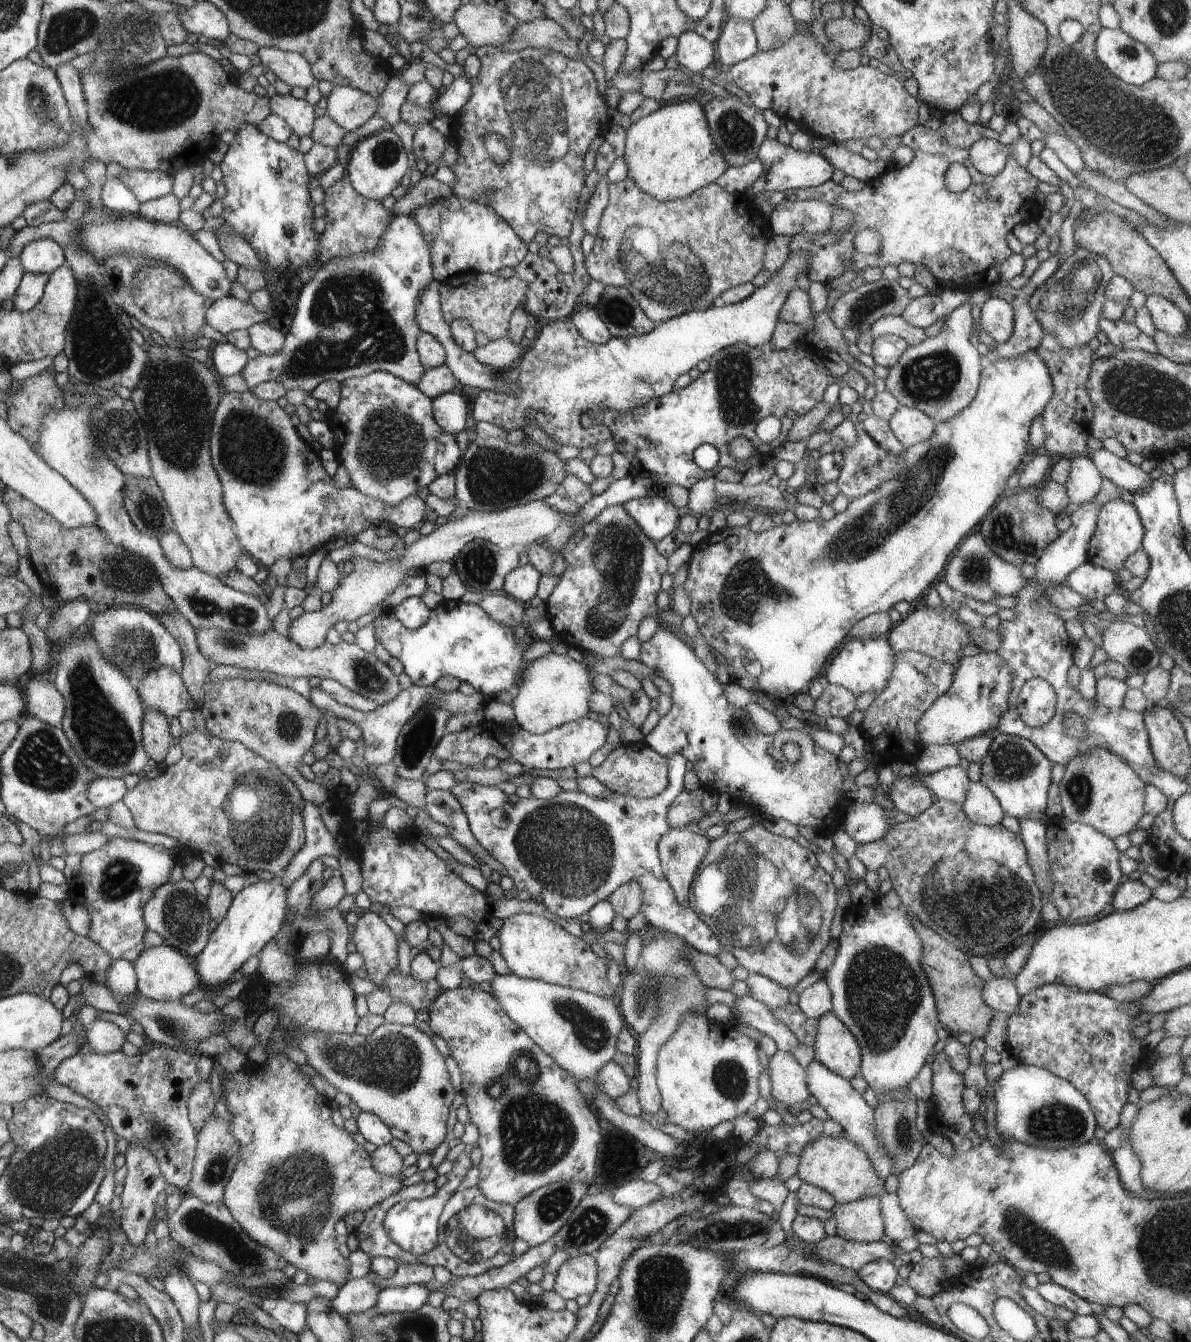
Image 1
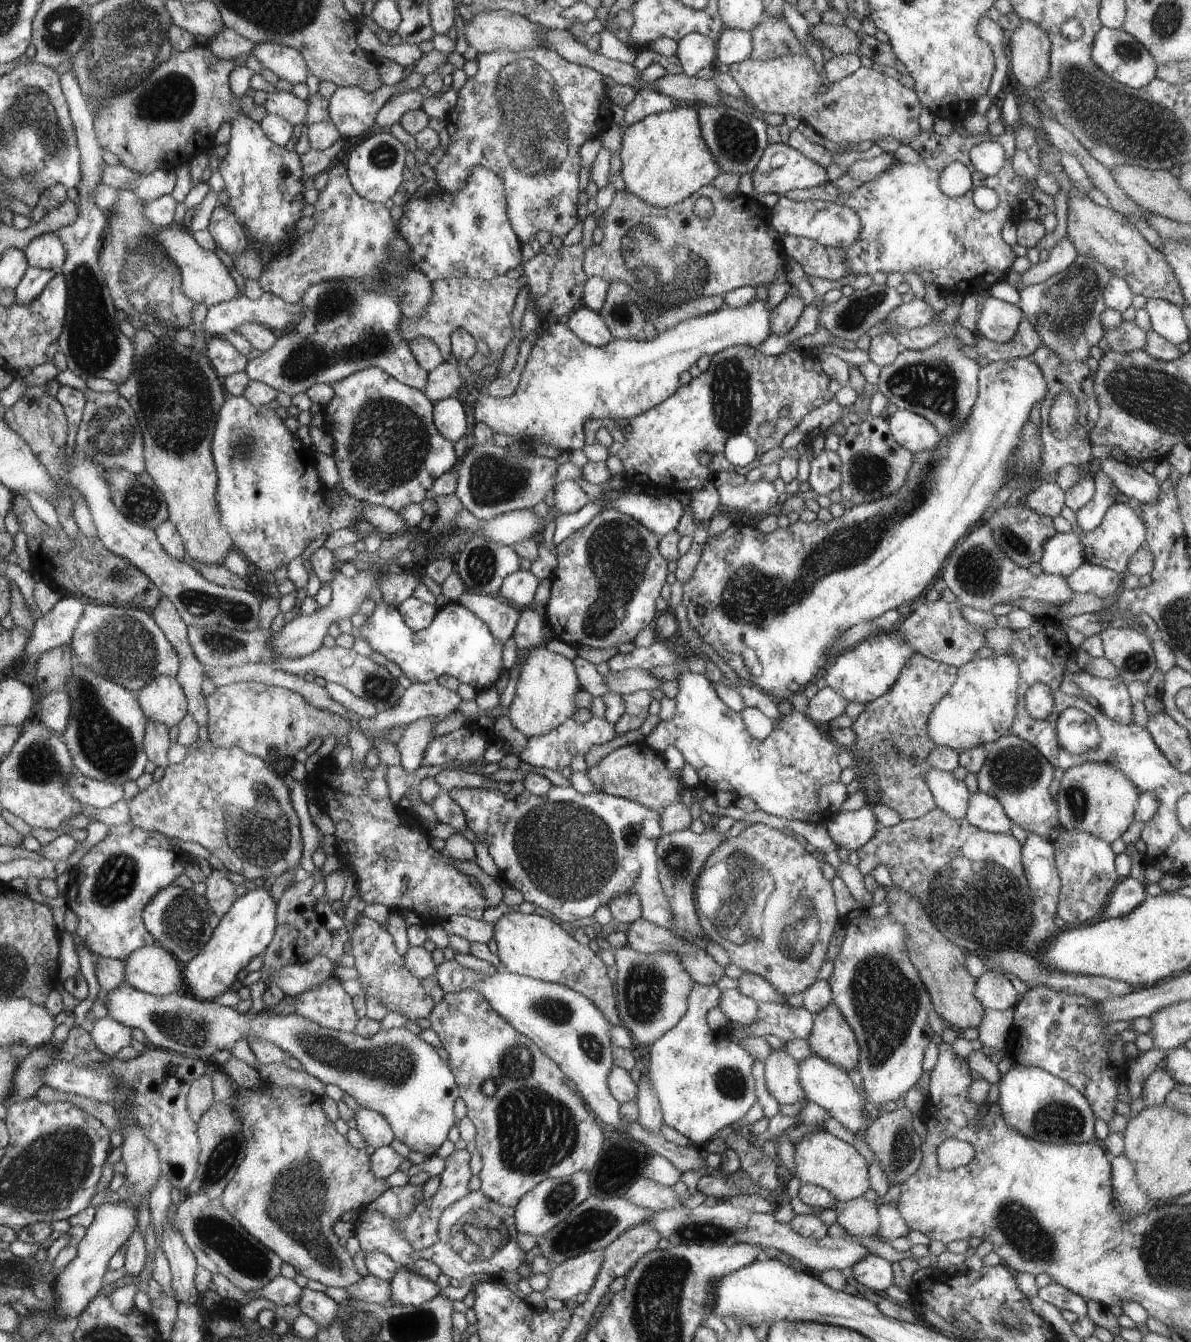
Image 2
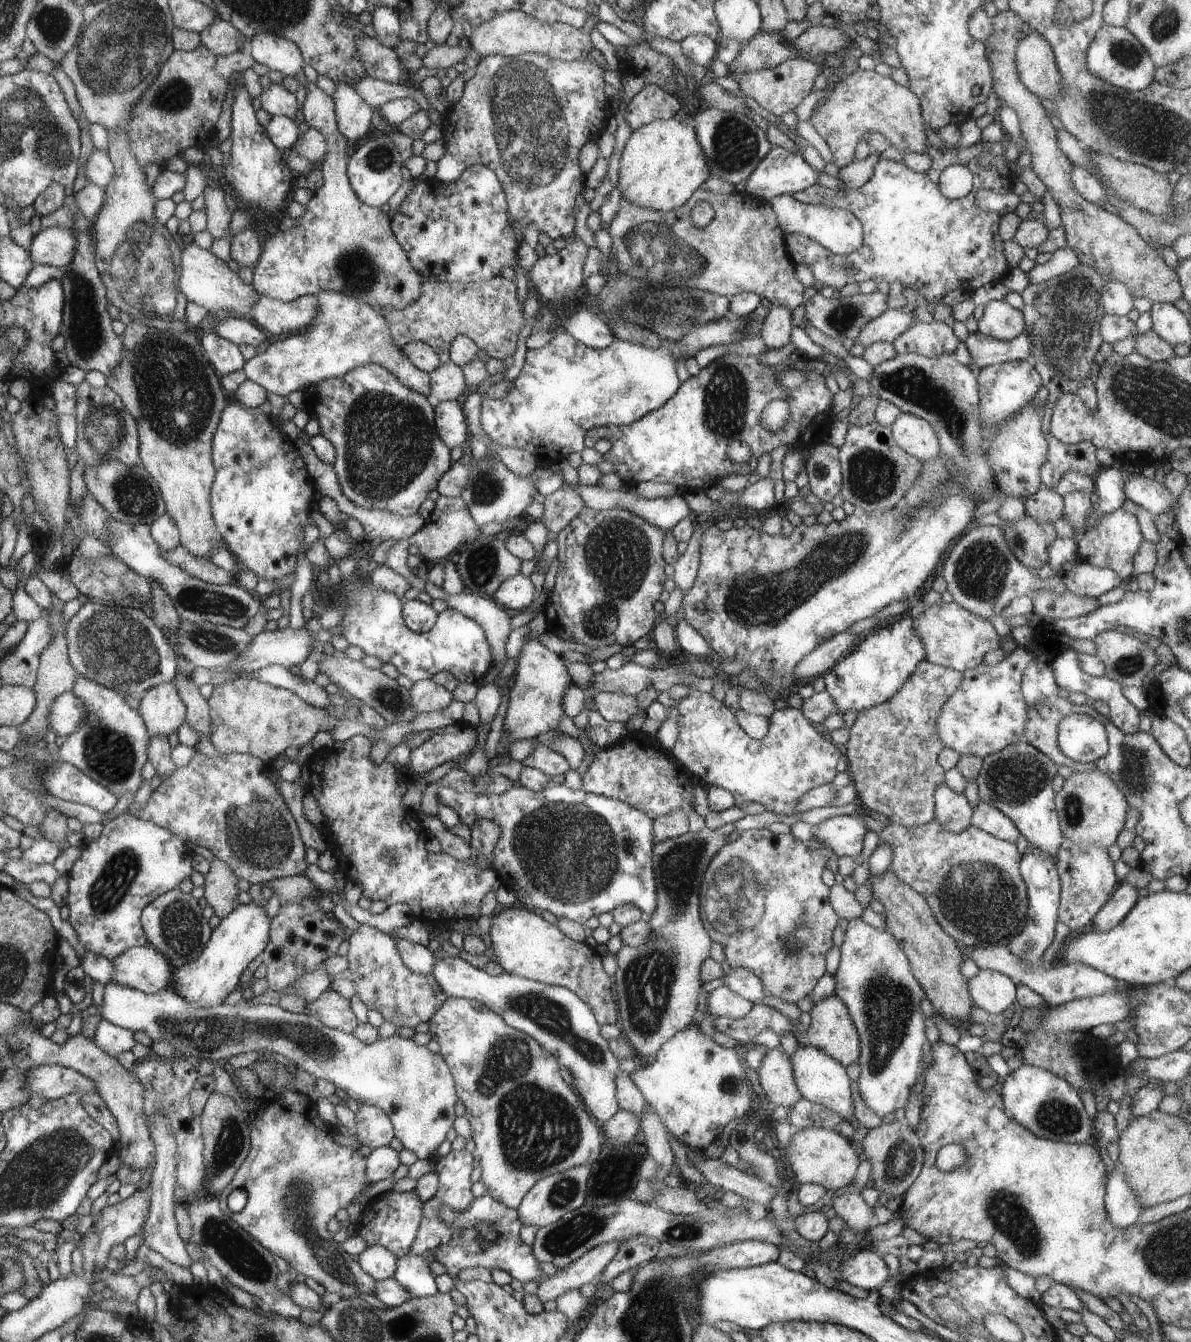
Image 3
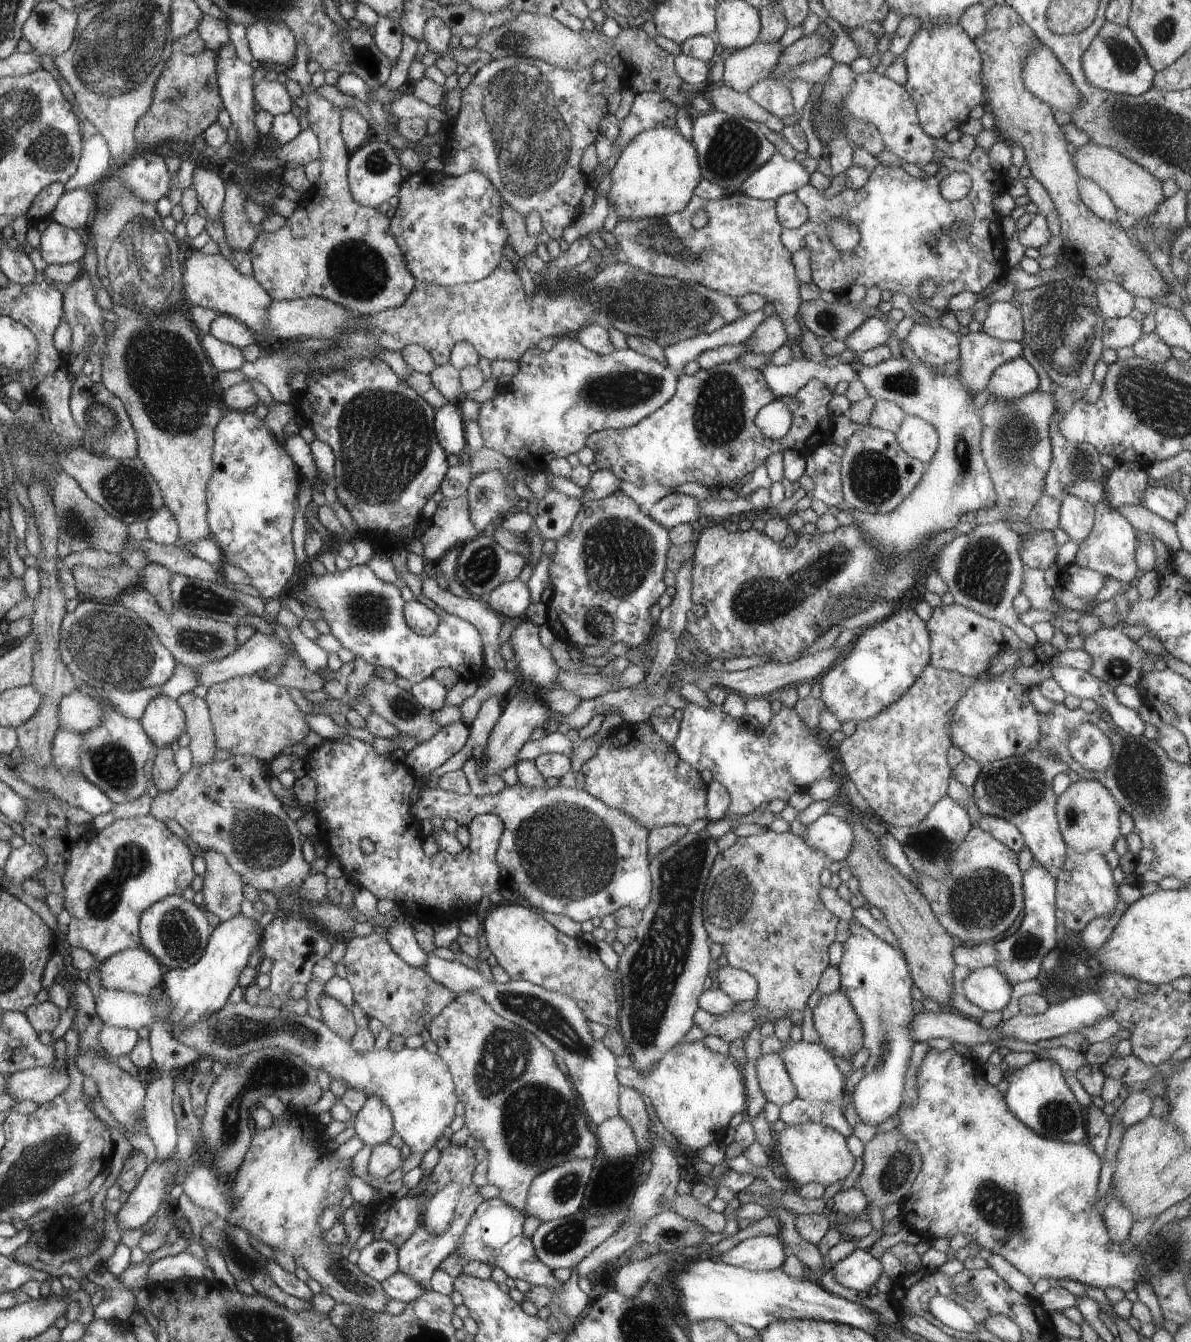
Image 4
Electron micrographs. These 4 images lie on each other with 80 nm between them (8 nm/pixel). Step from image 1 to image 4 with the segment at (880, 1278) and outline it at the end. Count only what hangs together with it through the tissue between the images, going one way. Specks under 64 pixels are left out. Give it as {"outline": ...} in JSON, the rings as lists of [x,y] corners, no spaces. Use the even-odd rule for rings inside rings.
{"outline":[[[856,1249],[843,1260],[836,1263],[833,1275],[842,1286],[857,1291],[868,1291],[870,1286],[876,1285],[883,1273],[880,1260],[873,1258],[868,1251]]]}

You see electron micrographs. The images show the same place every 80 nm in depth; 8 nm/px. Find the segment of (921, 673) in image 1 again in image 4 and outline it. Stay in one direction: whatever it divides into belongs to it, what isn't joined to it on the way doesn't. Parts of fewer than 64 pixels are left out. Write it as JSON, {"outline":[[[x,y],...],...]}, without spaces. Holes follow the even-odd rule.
{"outline":[[[928,665],[915,683],[884,712],[857,724],[851,737],[838,746],[846,778],[856,784],[858,792],[874,810],[877,820],[888,829],[916,826],[930,809],[947,794],[951,776],[948,749],[952,748],[950,725],[959,699],[974,684],[971,676]]]}

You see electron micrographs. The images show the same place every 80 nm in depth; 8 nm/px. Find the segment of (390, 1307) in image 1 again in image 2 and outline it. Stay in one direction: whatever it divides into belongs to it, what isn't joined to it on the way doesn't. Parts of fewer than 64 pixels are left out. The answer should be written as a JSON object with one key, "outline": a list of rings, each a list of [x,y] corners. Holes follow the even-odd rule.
{"outline":[[[398,1266],[398,1271],[389,1281],[392,1285],[392,1305],[420,1306],[432,1300],[441,1292],[436,1281],[413,1273],[404,1267]]]}

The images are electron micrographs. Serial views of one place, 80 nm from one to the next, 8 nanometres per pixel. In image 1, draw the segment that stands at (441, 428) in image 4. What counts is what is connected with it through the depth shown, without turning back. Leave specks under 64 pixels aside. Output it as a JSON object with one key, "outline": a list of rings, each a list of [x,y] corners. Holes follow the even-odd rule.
{"outline":[[[441,394],[434,399],[434,420],[447,432],[455,437],[464,430],[468,420],[466,400],[458,394]]]}

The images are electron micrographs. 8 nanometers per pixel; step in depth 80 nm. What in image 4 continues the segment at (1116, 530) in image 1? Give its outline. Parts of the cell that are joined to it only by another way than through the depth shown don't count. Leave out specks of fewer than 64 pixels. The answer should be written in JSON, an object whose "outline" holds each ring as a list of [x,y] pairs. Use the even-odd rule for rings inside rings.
{"outline":[[[1102,501],[1094,506],[1094,526],[1086,540],[1079,544],[1074,563],[1082,568],[1098,571],[1106,577],[1113,576],[1122,582],[1134,584],[1141,575],[1135,559],[1135,550],[1139,546],[1138,532],[1133,524],[1130,524],[1130,521],[1110,503]]]}

